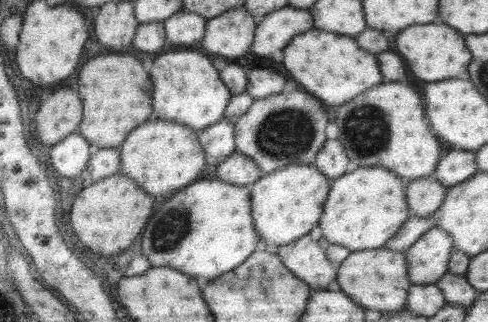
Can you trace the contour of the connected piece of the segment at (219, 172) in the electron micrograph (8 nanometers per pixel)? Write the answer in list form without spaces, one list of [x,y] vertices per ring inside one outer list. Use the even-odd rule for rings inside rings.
[[[237,152],[230,154],[217,168],[213,169],[213,174],[217,178],[237,186],[251,186],[263,175],[252,158]]]

